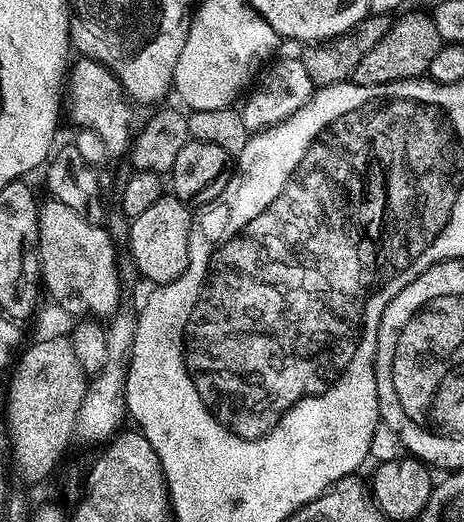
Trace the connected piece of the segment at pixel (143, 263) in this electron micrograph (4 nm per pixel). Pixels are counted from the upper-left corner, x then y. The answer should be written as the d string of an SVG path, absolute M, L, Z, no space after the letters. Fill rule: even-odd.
M165 196L156 201L142 216L131 219L126 245L132 253L136 270L152 284L163 284L178 280L188 263L188 245L193 211L182 200Z

